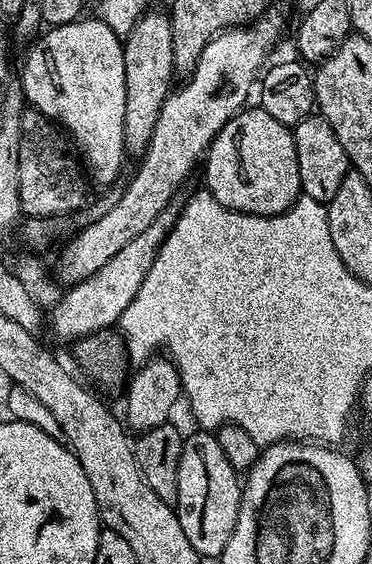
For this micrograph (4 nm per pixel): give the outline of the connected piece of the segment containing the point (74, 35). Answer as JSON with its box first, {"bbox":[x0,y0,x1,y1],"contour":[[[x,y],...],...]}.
{"bbox":[18,17,126,186],"contour":[[[85,17],[68,26],[48,28],[27,47],[24,67],[18,81],[24,89],[24,101],[33,111],[59,124],[74,143],[87,177],[100,186],[108,186],[124,166],[124,117],[126,116],[126,68],[121,35],[116,34],[99,17]]]}

